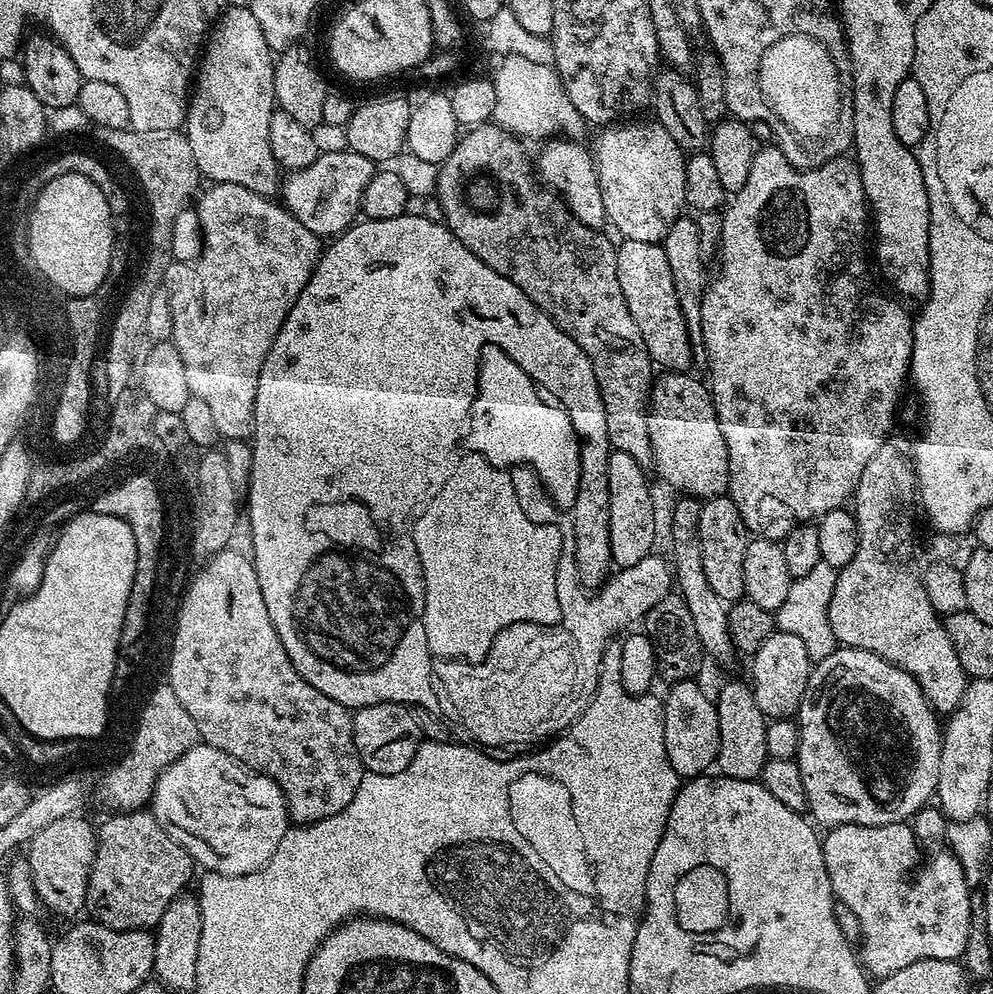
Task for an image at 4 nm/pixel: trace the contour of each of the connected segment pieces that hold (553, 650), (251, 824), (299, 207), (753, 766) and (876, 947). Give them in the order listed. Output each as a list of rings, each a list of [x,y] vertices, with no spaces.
[[[659,554],[642,558],[642,562],[637,562],[629,568],[621,568],[615,574],[617,576],[613,575],[604,587],[599,589],[598,594],[589,594],[580,586],[573,587],[567,602],[570,611],[565,613],[561,622],[553,628],[544,628],[541,624],[515,624],[499,632],[493,648],[481,664],[437,659],[432,666],[432,685],[443,719],[453,725],[456,723],[462,731],[469,732],[477,740],[473,740],[477,745],[488,750],[524,750],[529,746],[540,746],[569,728],[584,713],[584,707],[596,694],[602,654],[608,643],[619,637],[616,635],[627,624],[632,624],[635,620],[636,623],[643,621],[644,615],[674,588],[672,565],[667,559],[664,561]]]
[[[198,742],[182,754],[156,780],[150,801],[150,811],[158,826],[185,848],[201,869],[227,876],[241,876],[257,872],[278,850],[278,842],[288,833],[288,807],[280,787],[264,776],[245,768],[230,754],[214,746]]]
[[[322,152],[318,159],[310,162],[310,166],[289,172],[283,177],[283,207],[314,235],[335,238],[347,232],[361,215],[360,203],[364,187],[377,170],[377,165],[370,158],[362,158],[362,154],[357,152]]]
[[[732,680],[721,686],[720,693],[715,693],[714,703],[720,735],[715,763],[719,775],[739,780],[756,780],[764,768],[764,763],[770,759],[766,746],[769,721],[762,714],[762,710],[758,710],[758,702],[754,702],[751,687],[745,681],[743,684],[740,680]]]
[[[908,822],[899,824],[883,824],[882,826],[862,826],[861,824],[843,824],[837,828],[827,829],[822,836],[822,847],[824,850],[824,865],[826,874],[830,878],[833,897],[843,907],[849,908],[858,917],[858,924],[861,927],[862,937],[858,943],[858,959],[864,965],[865,973],[872,978],[883,978],[894,974],[898,970],[903,970],[905,966],[910,966],[910,962],[919,960],[954,960],[959,961],[966,950],[966,938],[970,931],[970,902],[974,895],[973,889],[966,882],[966,874],[958,862],[958,858],[950,850],[936,850],[932,857],[924,864],[924,869],[917,874],[916,880],[912,877],[912,871],[916,868],[916,859],[922,851],[916,835],[912,833],[912,825]]]

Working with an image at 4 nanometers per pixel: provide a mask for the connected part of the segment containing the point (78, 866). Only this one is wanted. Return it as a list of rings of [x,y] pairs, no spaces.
[[[79,815],[76,818],[59,819],[58,822],[50,822],[38,834],[32,836],[32,841],[26,845],[26,859],[30,862],[30,874],[34,878],[34,890],[38,892],[38,898],[43,902],[45,909],[56,916],[79,917],[85,911],[86,890],[92,863],[96,857],[97,829],[92,828],[91,819]]]

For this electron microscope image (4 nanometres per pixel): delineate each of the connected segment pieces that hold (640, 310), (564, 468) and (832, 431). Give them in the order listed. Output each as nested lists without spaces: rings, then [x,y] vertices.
[[[625,239],[616,249],[618,262],[618,286],[622,286],[622,298],[626,298],[626,306],[630,310],[630,318],[634,318],[634,326],[638,326],[638,334],[642,334],[642,342],[646,342],[648,357],[657,369],[669,372],[688,372],[691,369],[694,349],[688,338],[688,327],[682,318],[682,310],[678,297],[674,294],[674,278],[670,278],[670,265],[666,262],[666,254],[659,243],[638,242]]]
[[[487,344],[480,351],[476,396],[466,425],[466,448],[499,468],[523,466],[536,473],[557,509],[570,510],[578,498],[580,440],[567,412],[545,399],[532,377],[498,344]]]
[[[779,146],[757,147],[746,186],[742,186],[742,190],[738,190],[723,209],[718,249],[720,273],[713,280],[711,277],[707,281],[704,297],[700,299],[704,343],[702,352],[708,355],[709,376],[706,376],[706,380],[710,385],[714,410],[722,426],[722,438],[726,438],[728,451],[727,495],[731,496],[734,506],[738,506],[744,527],[753,537],[762,540],[783,541],[784,536],[799,524],[807,524],[825,516],[830,510],[845,507],[855,497],[858,478],[862,478],[866,462],[870,462],[870,458],[874,458],[874,454],[885,447],[887,440],[884,439],[892,432],[892,423],[896,420],[896,403],[900,400],[900,391],[904,388],[904,380],[906,384],[909,379],[912,367],[914,316],[903,308],[905,305],[899,299],[891,295],[883,296],[868,273],[864,243],[870,240],[870,209],[868,201],[864,199],[860,169],[851,159],[846,159],[833,159],[820,168],[804,171],[791,165]]]

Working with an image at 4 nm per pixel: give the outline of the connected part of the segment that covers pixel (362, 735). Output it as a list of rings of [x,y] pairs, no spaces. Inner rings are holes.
[[[394,702],[355,709],[352,712],[352,733],[358,758],[373,776],[402,774],[402,770],[410,766],[418,746],[422,743],[422,730],[418,722],[414,722],[413,709],[407,704]]]

